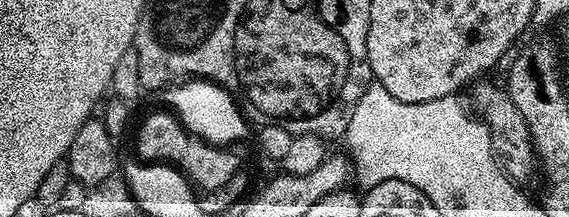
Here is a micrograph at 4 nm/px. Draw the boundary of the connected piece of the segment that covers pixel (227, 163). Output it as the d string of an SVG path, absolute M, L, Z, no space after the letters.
M162 111L164 112L156 112L153 116L146 117L136 132L135 155L141 161L172 165L200 190L222 186L229 178L234 178L236 172L241 171L242 164L232 150L197 139L171 111Z

